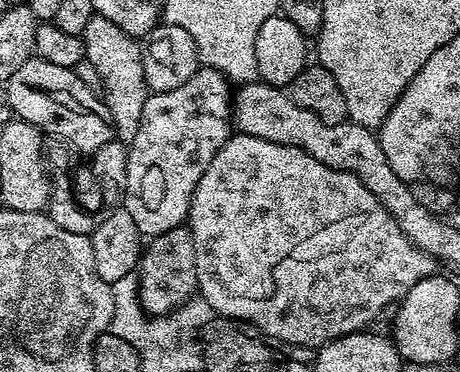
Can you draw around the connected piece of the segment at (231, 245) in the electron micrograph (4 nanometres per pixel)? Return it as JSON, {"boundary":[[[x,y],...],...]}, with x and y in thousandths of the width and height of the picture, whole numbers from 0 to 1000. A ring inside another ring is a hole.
{"boundary":[[[500,366],[498,382],[474,406],[467,427],[459,427],[450,460],[441,460],[441,481],[433,481],[433,503],[424,503],[407,613],[420,629],[433,796],[459,823],[465,844],[502,852],[561,895],[574,895],[578,906],[607,911],[617,927],[654,927],[683,944],[739,906],[787,892],[817,841],[843,825],[846,809],[870,812],[911,750],[943,742],[946,734],[941,694],[889,651],[885,632],[867,621],[859,589],[850,589],[841,556],[833,556],[833,546],[824,546],[824,535],[815,535],[815,524],[807,524],[807,513],[798,513],[772,470],[693,438],[693,427],[667,417],[667,406],[650,406],[650,395],[589,384],[561,368]]]}

